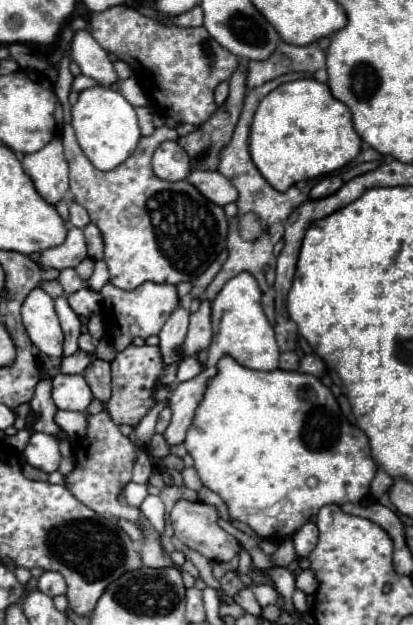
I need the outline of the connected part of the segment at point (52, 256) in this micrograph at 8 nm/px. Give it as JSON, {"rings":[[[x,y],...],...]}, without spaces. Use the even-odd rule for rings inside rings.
{"rings":[[[70,228],[66,240],[56,246],[56,248],[48,248],[40,254],[38,264],[42,268],[56,268],[56,270],[64,270],[64,268],[76,268],[84,258],[86,258],[86,242],[84,242],[84,232],[80,228]]]}

